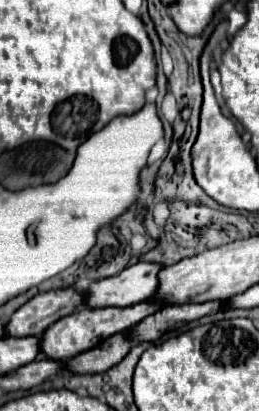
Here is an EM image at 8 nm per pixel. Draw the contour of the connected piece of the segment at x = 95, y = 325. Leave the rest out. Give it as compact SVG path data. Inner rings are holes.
M149 298L141 304L135 304L131 308L79 308L75 310L71 316L65 316L61 320L57 320L53 326L47 328L47 332L41 336L41 348L43 354L47 358L73 358L75 354L87 352L91 346L97 346L99 342L103 342L103 338L109 338L111 334L129 330L133 326L137 326L143 318L147 318L149 314L155 314L157 310L163 308L163 302Z

